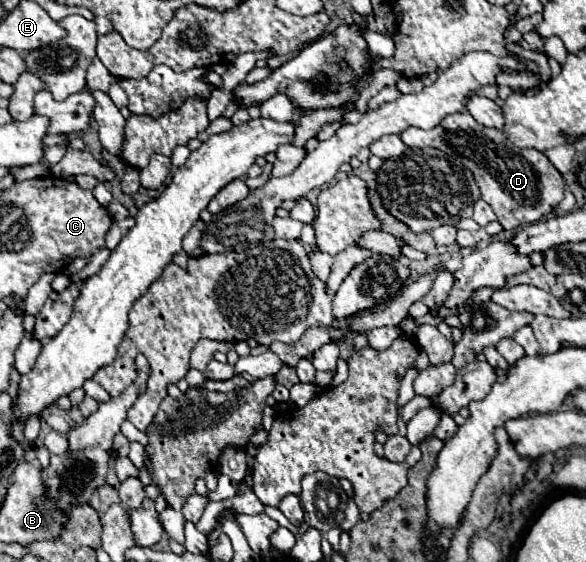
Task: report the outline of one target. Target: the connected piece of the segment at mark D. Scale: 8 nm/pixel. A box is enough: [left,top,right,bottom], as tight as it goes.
[401,113,563,231]

